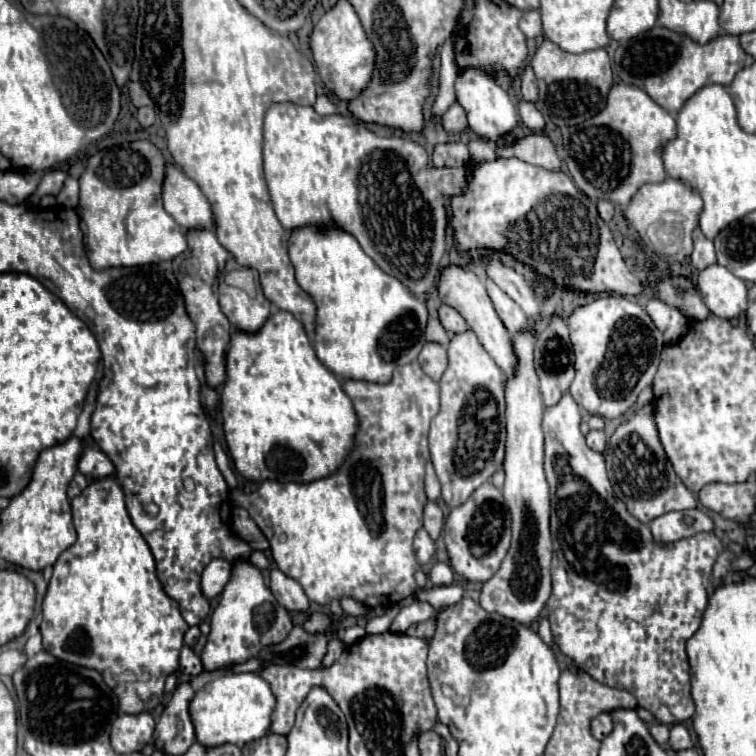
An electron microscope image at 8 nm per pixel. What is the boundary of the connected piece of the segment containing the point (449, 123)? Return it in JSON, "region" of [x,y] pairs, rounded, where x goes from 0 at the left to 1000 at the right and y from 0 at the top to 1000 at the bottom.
{"region":[[[601,134],[595,139],[595,144],[585,152],[585,165],[593,176],[616,176],[619,173],[619,160],[616,160],[616,149],[611,144],[611,139],[606,134]]]}

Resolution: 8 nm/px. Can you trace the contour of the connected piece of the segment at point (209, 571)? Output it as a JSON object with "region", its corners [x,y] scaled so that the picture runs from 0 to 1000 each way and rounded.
{"region":[[[280,739],[267,758],[267,784],[275,792],[291,787],[294,776],[299,776],[299,771],[304,769],[304,755],[307,745],[302,745],[299,739]]]}

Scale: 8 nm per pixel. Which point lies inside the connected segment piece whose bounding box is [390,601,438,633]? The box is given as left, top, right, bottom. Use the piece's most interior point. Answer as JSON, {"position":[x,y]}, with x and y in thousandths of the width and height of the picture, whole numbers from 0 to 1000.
{"position":[554,808]}

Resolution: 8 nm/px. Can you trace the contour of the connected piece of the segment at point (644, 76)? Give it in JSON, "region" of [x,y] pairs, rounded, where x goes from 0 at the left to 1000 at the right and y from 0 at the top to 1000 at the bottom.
{"region":[[[868,33],[865,38],[820,57],[812,73],[812,94],[823,110],[849,115],[873,142],[892,152],[923,118],[944,110],[963,115],[971,99],[984,89],[984,78],[987,70],[974,46],[952,46],[934,60],[923,60],[907,46]]]}

